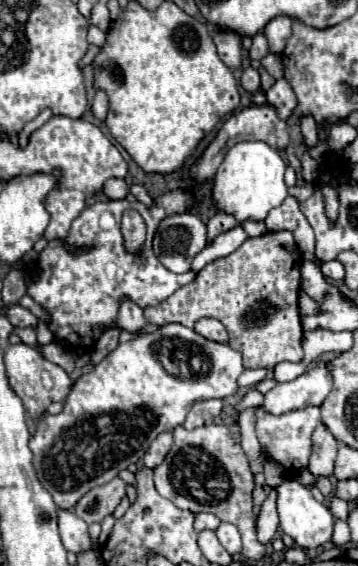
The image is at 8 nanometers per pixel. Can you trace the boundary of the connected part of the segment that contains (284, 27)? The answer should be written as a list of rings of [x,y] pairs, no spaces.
[[[276,16],[272,18],[266,26],[264,26],[264,34],[268,38],[268,44],[270,44],[270,52],[274,54],[282,54],[284,46],[286,46],[286,40],[290,36],[290,26],[292,26],[292,20],[288,16]]]

